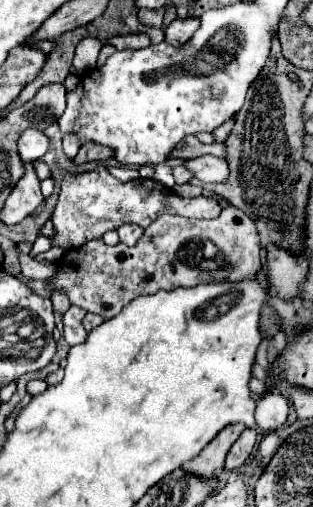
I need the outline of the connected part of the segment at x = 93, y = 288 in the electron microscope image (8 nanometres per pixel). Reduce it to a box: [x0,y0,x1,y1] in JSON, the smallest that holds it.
[48,206,262,320]

